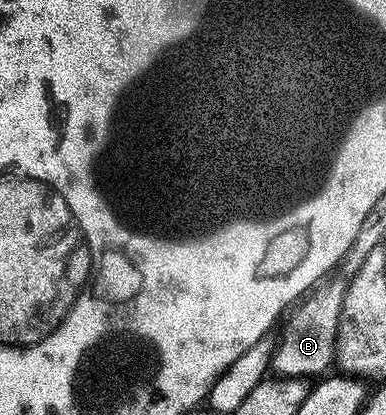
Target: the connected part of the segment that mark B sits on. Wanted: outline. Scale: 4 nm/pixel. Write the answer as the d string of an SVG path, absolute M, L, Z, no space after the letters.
M318 293L311 297L293 315L286 331L277 342L272 364L275 374L311 379L310 377L317 378L325 374L325 369L335 364L334 343L338 338L338 319L342 314L342 293Z

